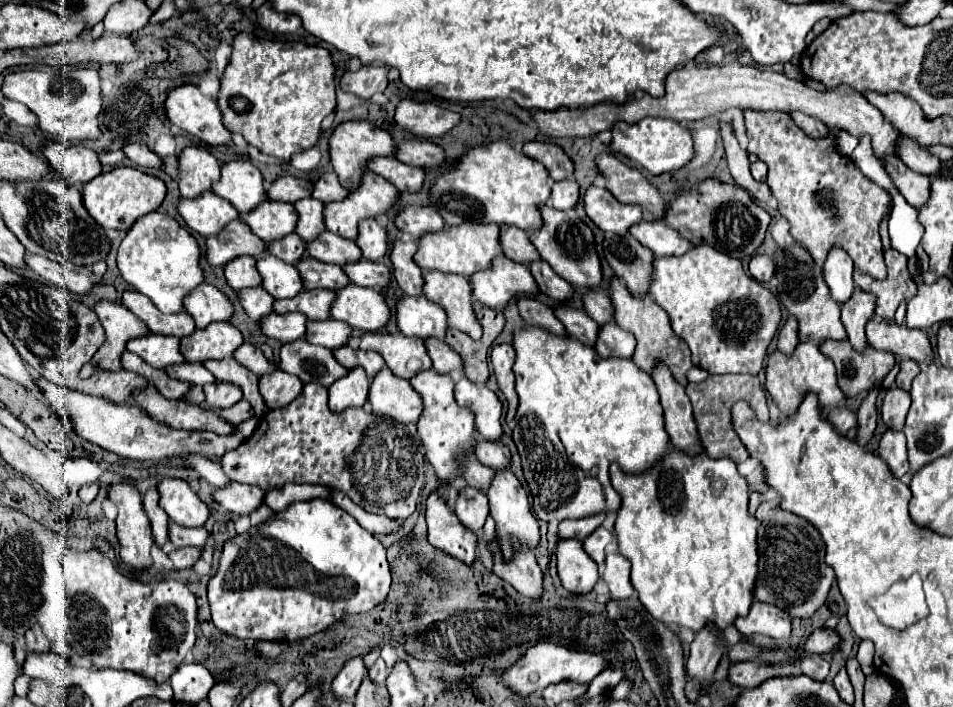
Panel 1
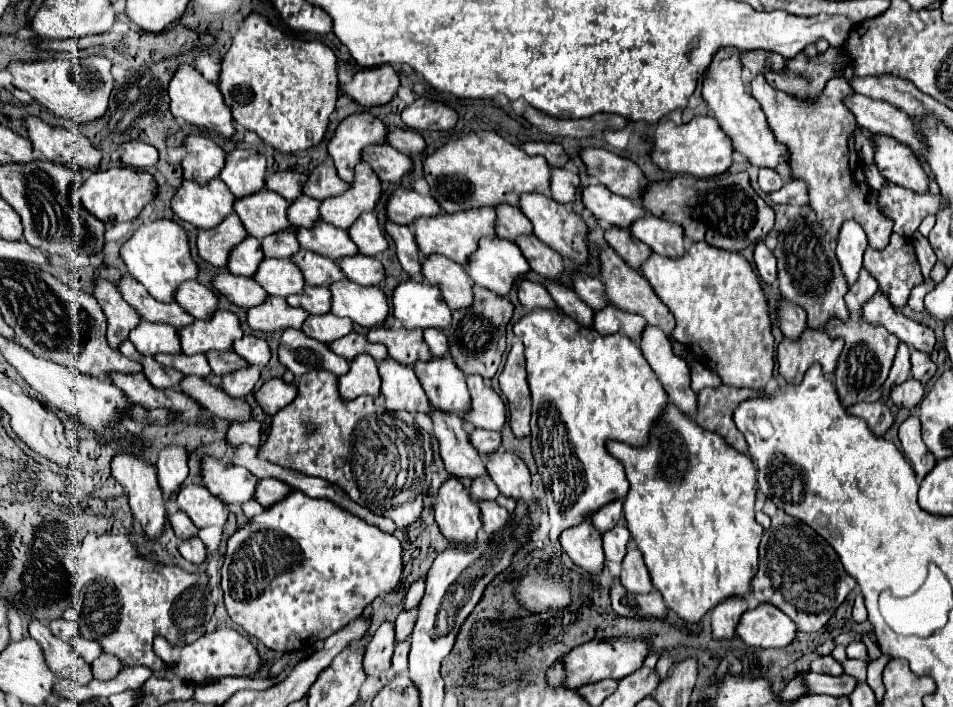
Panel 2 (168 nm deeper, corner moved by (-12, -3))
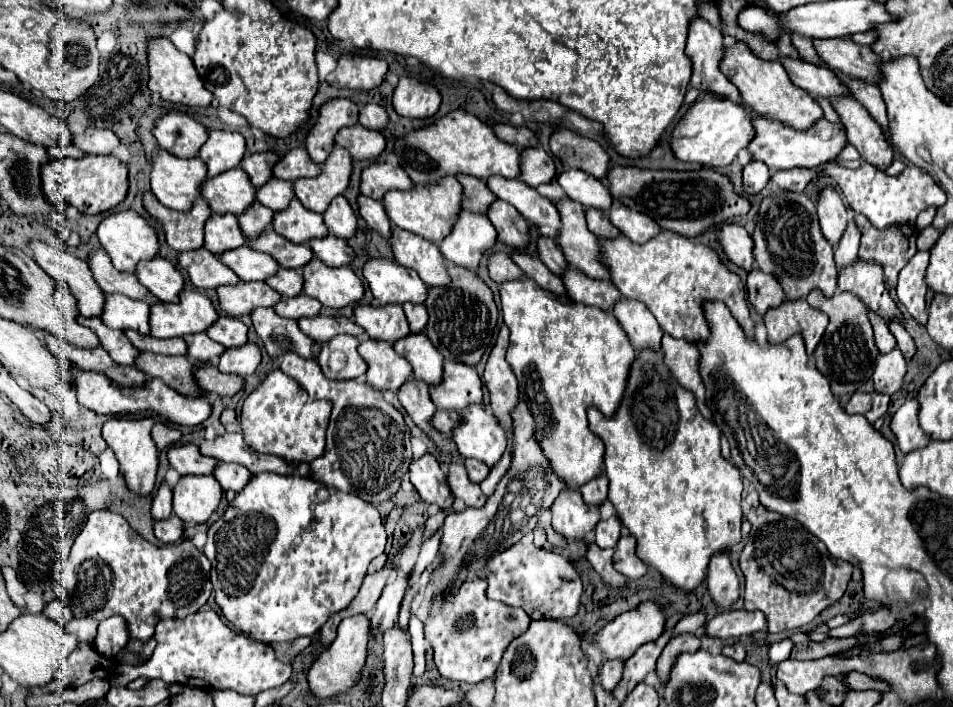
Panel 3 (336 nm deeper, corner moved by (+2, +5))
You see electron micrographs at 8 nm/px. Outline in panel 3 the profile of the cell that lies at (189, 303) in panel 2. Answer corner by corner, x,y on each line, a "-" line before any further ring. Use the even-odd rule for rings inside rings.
165,258
139,262
137,278
153,296
157,296
161,302
171,302
171,304
177,304
185,284
181,272

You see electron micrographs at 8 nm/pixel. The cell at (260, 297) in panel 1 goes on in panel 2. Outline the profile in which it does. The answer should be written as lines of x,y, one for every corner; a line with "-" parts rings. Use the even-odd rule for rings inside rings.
231,272
215,274
211,284
229,302
233,302
233,304
237,304
241,308
251,308
255,304
261,304
269,296
267,292
263,292
263,288
259,288
259,284
255,284
253,278
249,278
249,276
235,276

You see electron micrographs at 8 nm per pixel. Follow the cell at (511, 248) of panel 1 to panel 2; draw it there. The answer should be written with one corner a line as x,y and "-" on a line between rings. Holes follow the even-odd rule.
499,204
495,208
497,212
497,228
495,228
495,234
501,236
501,238
517,238
521,234
531,234
533,228
531,228
531,222
523,216
523,212
515,206
509,206
509,204

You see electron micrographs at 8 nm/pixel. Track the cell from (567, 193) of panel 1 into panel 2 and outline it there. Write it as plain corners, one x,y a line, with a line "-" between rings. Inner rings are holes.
567,168
551,170
551,198
561,204
571,204
579,190
579,176

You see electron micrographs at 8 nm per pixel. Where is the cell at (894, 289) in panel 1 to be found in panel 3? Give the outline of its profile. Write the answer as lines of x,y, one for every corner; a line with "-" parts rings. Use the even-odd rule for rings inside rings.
855,214
855,224
861,232
859,260
881,264
881,268
885,272
885,280
893,288
897,284
899,270
917,252
913,228
911,226
907,226
907,228
901,226
901,228
877,230
861,214

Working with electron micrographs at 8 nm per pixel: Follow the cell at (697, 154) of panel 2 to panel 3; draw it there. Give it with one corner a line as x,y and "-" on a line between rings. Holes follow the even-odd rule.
705,94
701,100
691,104
687,114
679,120
679,124
671,132
669,146
675,158
681,162
697,162
703,166
719,168
731,164
739,150
743,150
751,138
753,138
751,116
745,114
739,104

